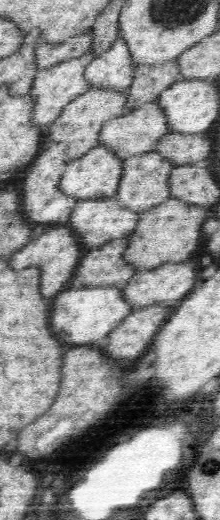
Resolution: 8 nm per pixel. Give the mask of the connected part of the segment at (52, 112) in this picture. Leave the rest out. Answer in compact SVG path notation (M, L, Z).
M86 52L80 57L57 62L56 65L37 71L30 92L36 98L36 105L32 111L32 121L36 126L46 129L67 107L73 99L86 93L91 85L86 78L87 65L96 57L94 52Z

